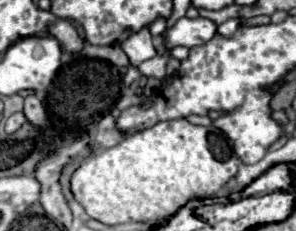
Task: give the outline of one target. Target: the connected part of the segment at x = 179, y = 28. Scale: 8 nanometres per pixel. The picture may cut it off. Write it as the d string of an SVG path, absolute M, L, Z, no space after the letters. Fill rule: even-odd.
M180 18L164 34L164 40L166 40L168 48L172 48L172 46L186 46L186 48L202 46L216 36L216 28L218 28L218 24L212 20L206 20L206 18L196 18L196 20Z

